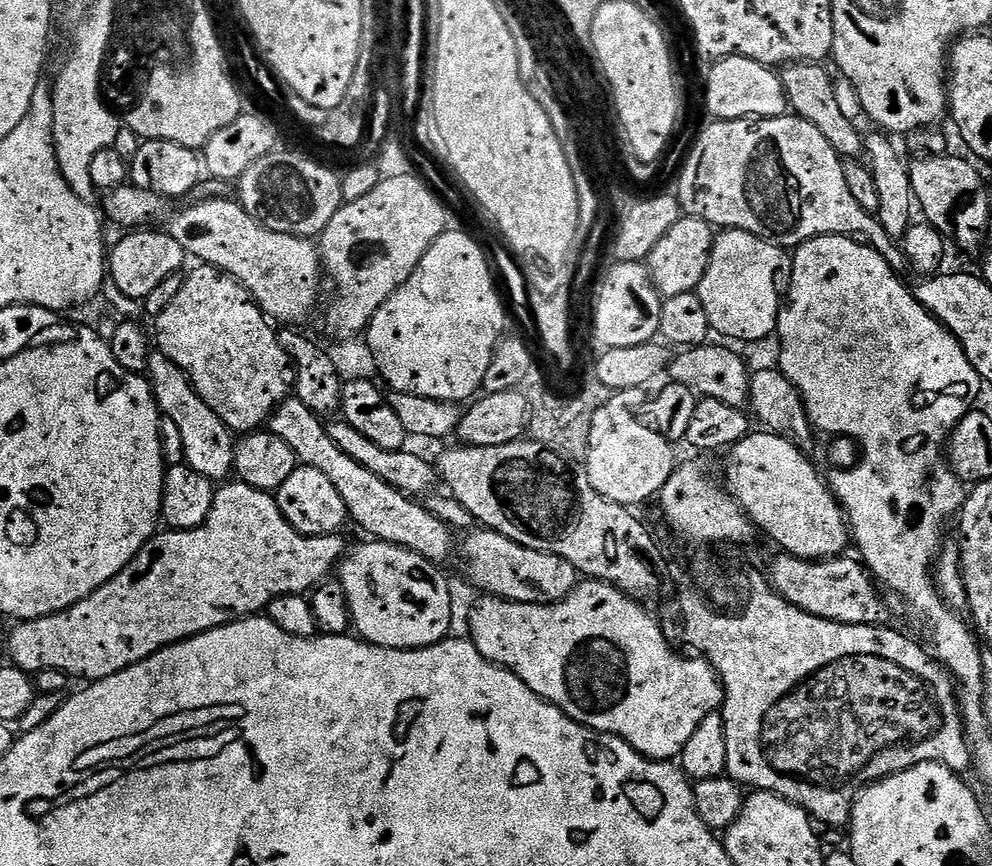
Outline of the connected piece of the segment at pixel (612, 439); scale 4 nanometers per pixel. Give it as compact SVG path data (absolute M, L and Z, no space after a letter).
M633 390L613 393L613 396L595 411L594 421L591 422L591 440L588 443L588 455L584 460L584 469L590 484L598 494L606 499L627 508L635 508L650 498L655 499L666 482L669 481L678 467L678 459L674 452L675 445L659 431L638 420L633 414L636 402Z

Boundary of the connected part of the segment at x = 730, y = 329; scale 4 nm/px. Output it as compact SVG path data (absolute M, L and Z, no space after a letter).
M737 228L721 231L712 242L712 257L706 274L702 278L698 295L706 309L706 318L710 318L713 333L721 332L732 340L764 340L776 331L776 322L780 319L782 307L782 284L792 279L792 256L780 245L764 240L749 232Z

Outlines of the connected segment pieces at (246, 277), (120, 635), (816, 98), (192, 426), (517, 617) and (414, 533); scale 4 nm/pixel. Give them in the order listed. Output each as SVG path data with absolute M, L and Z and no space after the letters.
M213 198L211 200L197 199L196 204L176 212L172 217L167 217L168 235L183 246L189 257L197 256L197 261L212 264L223 272L228 272L252 295L257 306L264 311L264 315L273 321L281 320L284 326L299 325L299 320L304 320L316 308L320 300L320 280L322 284L322 261L317 245L311 239L290 234L278 234L269 228L263 228L256 219L235 199Z
M228 482L216 488L214 506L202 526L191 528L185 532L161 531L145 542L142 550L128 563L127 568L123 568L114 579L106 582L106 586L102 586L94 594L90 594L85 600L75 604L73 608L69 608L66 612L55 612L52 616L17 623L16 629L8 636L8 652L12 655L11 663L29 674L38 673L44 668L57 668L68 673L69 677L85 676L85 681L95 682L142 662L148 656L153 656L158 650L167 648L169 644L177 644L179 640L189 640L191 636L196 636L200 632L208 632L211 628L220 628L223 624L230 624L234 620L242 620L253 614L263 613L269 602L277 600L279 596L311 593L316 585L323 584L333 575L334 569L339 565L346 552L343 535L303 536L298 530L294 530L294 526L290 526L290 522L286 522L282 510L276 505L276 497L273 493L263 492L243 482L232 483Z
M797 62L789 64L783 69L784 92L788 96L791 111L801 116L806 122L818 126L834 146L834 150L841 158L856 158L864 152L865 137L856 129L857 122L851 115L843 113L838 107L835 97L834 76L824 69L825 65L820 62Z
M158 350L153 351L148 359L146 376L151 383L153 394L156 395L161 413L167 419L173 420L178 431L182 433L186 463L213 482L227 481L236 467L237 441L233 432L225 426L222 418L218 418L218 414L214 414L214 410L210 410L210 406L206 406L206 402L202 402L198 390L186 373Z
M585 579L583 582L577 583L571 594L565 600L559 600L557 604L519 604L513 600L502 600L498 596L489 595L485 595L483 599L477 602L476 609L473 610L472 617L468 620L468 628L472 631L470 633L472 645L482 654L482 658L495 664L502 664L514 674L518 674L518 678L522 678L522 682L526 682L543 700L558 706L567 716L574 718L574 722L592 728L595 732L621 736L631 748L638 750L638 754L647 756L649 760L675 761L686 746L686 742L690 742L694 730L698 730L698 726L702 726L702 718L717 711L724 703L722 681L719 673L712 668L711 664L703 658L687 660L686 657L679 656L672 649L671 642L664 637L659 622L644 609L647 607L641 601L634 600L625 594L621 588L616 588L605 580Z
M291 396L284 400L273 412L268 430L294 450L297 461L303 467L319 470L326 478L330 478L346 502L349 519L368 533L366 535L412 549L435 564L443 564L447 560L454 546L451 528L430 514L425 505L409 498L384 479L370 473L370 470L366 470L349 455L343 454L330 438L323 419L314 415L300 399Z

